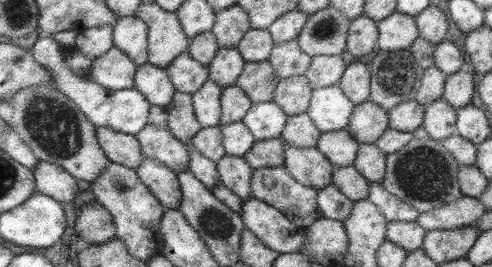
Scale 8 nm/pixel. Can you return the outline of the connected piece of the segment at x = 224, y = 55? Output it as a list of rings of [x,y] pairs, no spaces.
[[[220,47],[218,54],[210,64],[210,80],[219,87],[227,88],[238,85],[238,79],[242,76],[246,60],[239,49]]]

